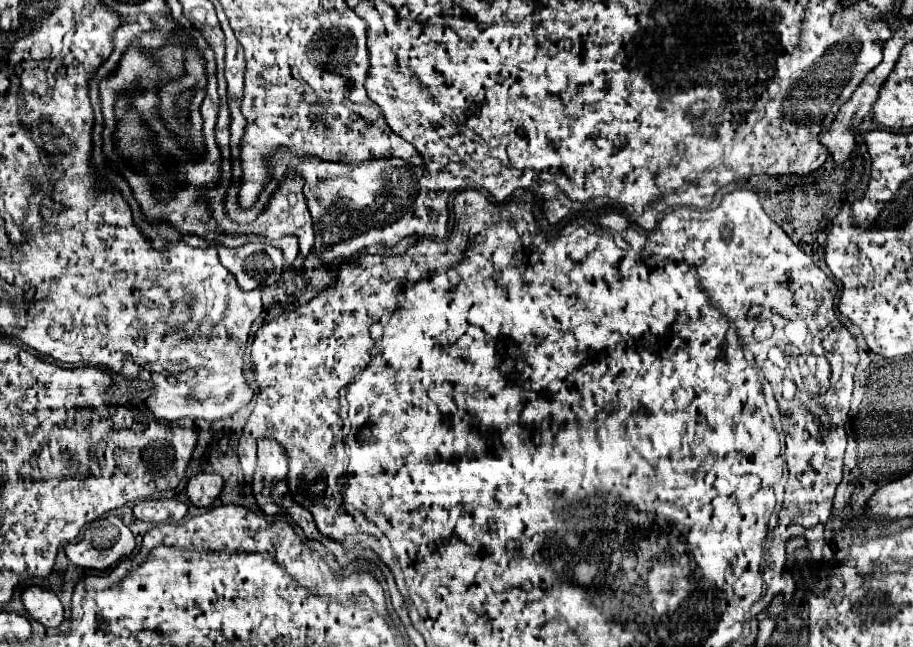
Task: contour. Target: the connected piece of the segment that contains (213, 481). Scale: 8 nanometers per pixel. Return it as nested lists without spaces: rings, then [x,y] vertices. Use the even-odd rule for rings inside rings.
[[[193,475],[187,483],[187,497],[195,507],[211,507],[223,491],[221,475]]]

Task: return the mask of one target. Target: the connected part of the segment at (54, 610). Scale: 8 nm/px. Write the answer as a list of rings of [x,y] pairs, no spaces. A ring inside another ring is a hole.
[[[29,587],[23,591],[21,601],[29,615],[43,627],[59,627],[63,623],[63,607],[53,591]]]

